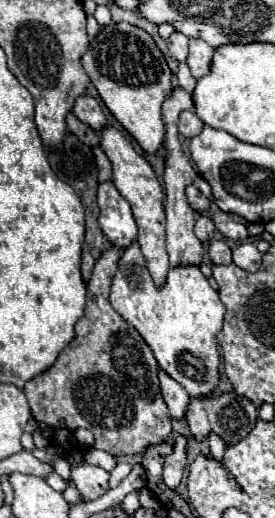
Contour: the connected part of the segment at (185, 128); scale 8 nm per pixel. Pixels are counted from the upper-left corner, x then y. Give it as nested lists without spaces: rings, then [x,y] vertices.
[[[184,111],[180,115],[180,121],[178,121],[180,135],[184,135],[184,137],[196,137],[202,131],[202,127],[204,127],[204,123],[196,117],[194,111]]]

